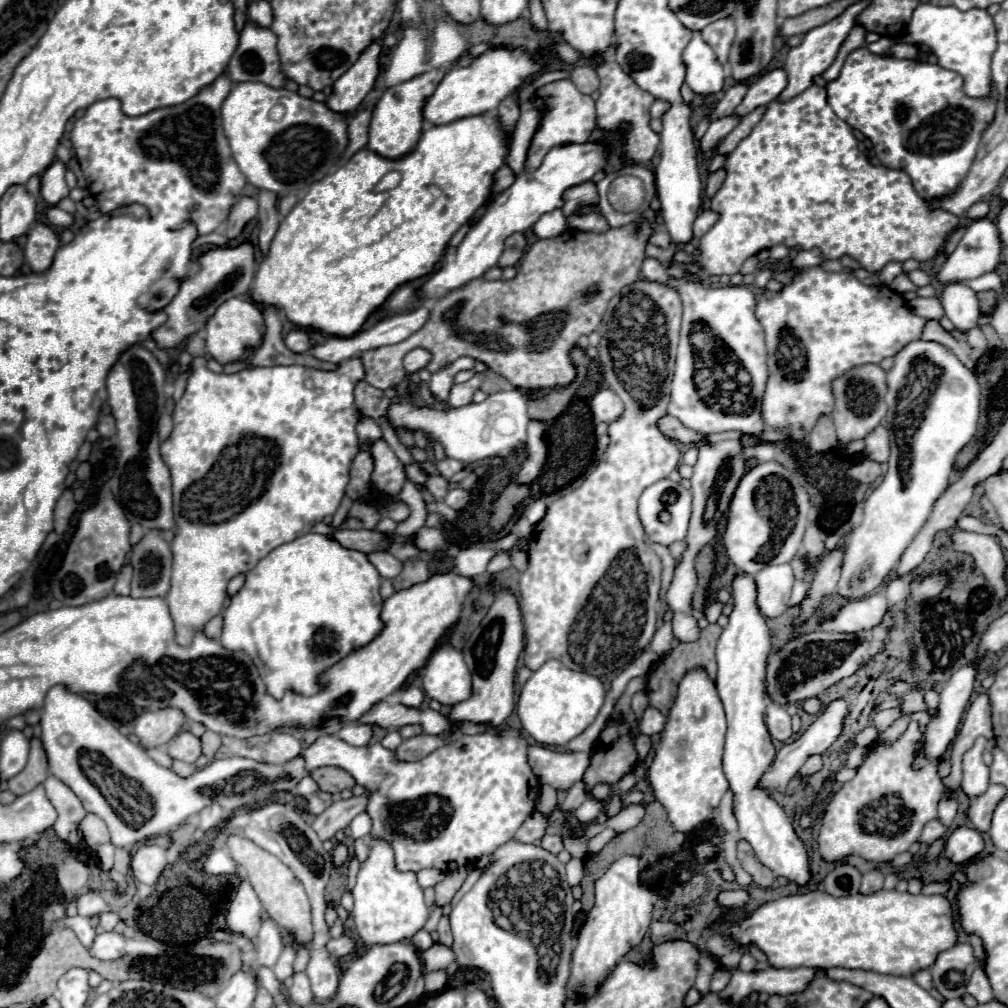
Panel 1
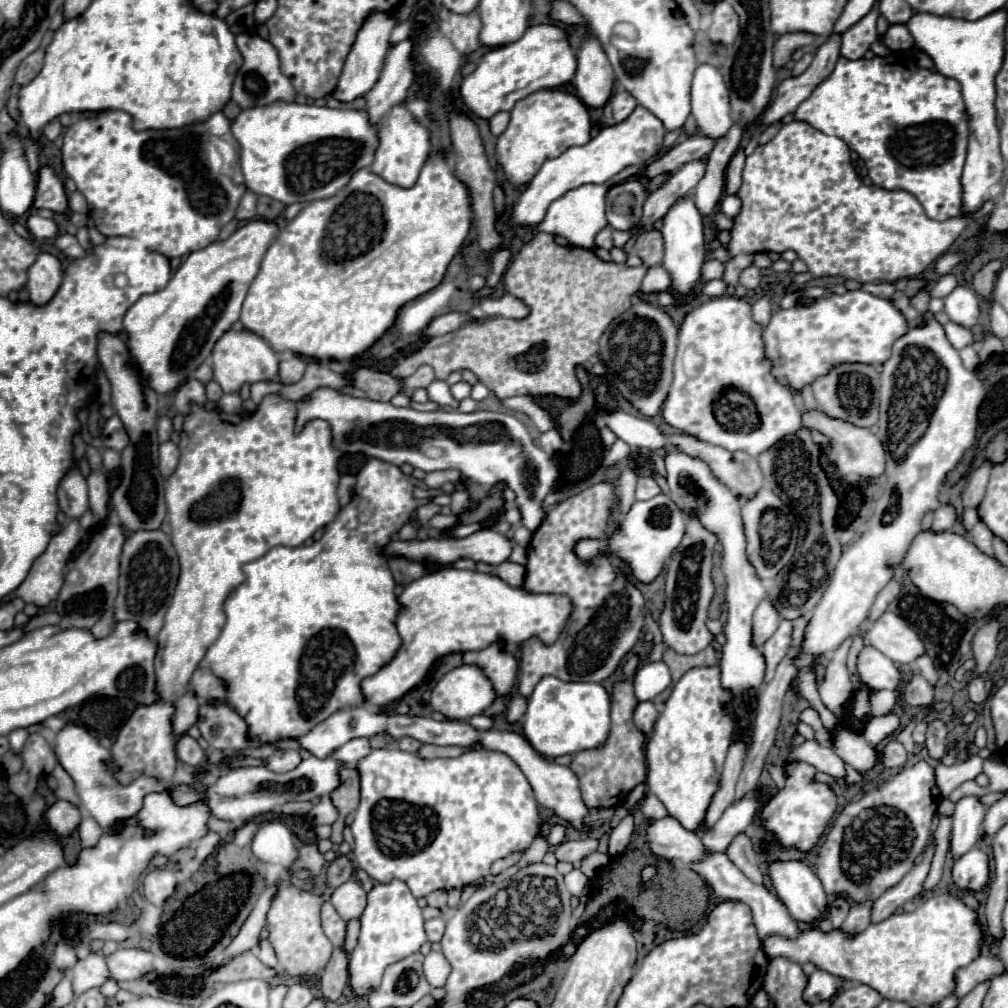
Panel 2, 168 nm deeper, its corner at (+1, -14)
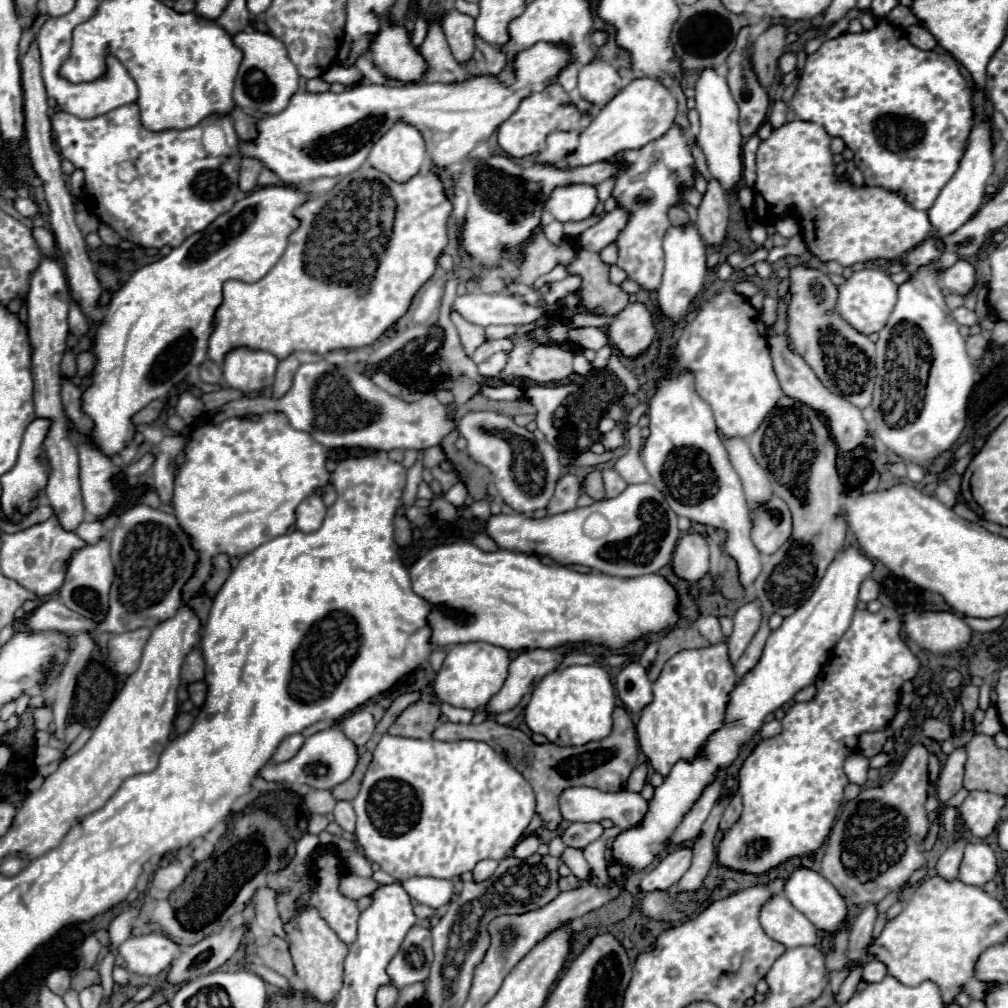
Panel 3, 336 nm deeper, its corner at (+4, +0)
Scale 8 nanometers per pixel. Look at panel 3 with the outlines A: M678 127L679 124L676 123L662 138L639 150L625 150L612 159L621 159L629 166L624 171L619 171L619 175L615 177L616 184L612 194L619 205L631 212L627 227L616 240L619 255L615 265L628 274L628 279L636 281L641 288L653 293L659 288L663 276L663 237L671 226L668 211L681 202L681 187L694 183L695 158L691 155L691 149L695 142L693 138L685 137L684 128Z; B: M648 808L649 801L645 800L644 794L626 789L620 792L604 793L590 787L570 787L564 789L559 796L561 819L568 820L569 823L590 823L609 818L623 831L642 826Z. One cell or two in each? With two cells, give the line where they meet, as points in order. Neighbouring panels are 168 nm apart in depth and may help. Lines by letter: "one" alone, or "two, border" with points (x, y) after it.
A: one
B: one

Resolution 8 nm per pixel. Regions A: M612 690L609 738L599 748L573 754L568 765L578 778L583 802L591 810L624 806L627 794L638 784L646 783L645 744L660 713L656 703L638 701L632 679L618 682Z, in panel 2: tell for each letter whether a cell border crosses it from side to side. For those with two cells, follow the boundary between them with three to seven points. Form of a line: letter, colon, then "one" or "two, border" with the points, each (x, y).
A: two, border (638, 701), (632, 709), (632, 721), (646, 736)

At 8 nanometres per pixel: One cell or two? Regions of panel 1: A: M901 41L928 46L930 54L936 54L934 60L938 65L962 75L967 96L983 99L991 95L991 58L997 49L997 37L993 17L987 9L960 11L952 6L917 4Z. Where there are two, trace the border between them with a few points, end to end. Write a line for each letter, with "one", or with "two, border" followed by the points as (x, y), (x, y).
A: one

